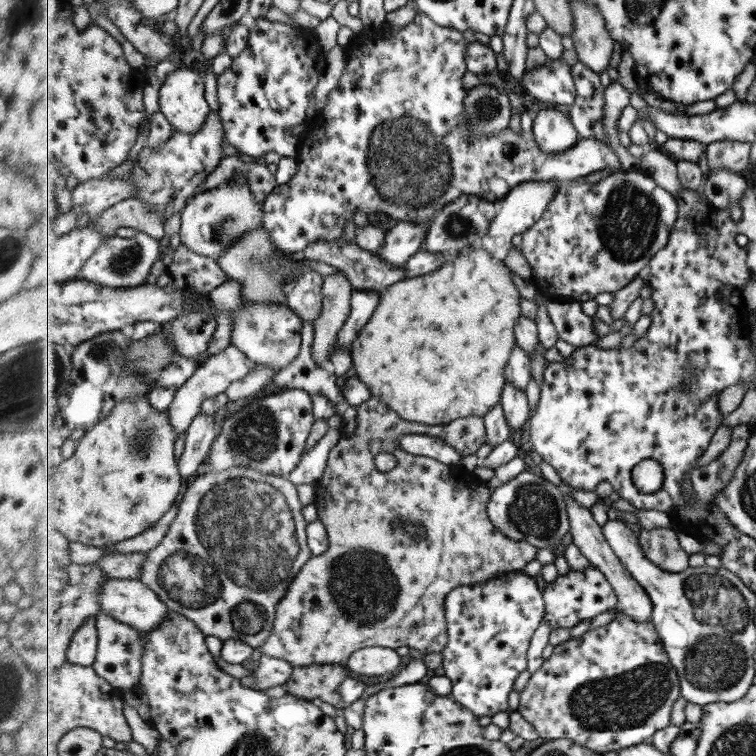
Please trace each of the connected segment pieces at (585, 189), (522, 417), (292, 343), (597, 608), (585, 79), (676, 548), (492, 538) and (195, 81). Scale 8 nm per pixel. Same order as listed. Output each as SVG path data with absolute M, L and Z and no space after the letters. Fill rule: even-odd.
M621 170L616 173L611 173L605 178L594 184L589 184L583 180L577 180L561 184L556 192L554 201L547 207L545 214L536 222L536 224L522 235L522 243L519 245L526 260L529 262L533 272L534 280L538 289L545 288L547 294L554 294L556 299L575 300L580 303L593 300L597 294L603 292L616 293L631 284L638 278L640 272L644 270L657 256L657 253L669 244L673 228L676 227L676 222L679 216L679 205L677 197L656 183L656 180L644 171L638 170Z
M507 381L500 403L503 405L512 434L519 433L521 428L532 418L527 394L524 390L517 388L517 385Z
M241 303L235 314L232 345L242 350L253 363L269 365L279 372L300 355L304 323L287 304Z
M591 566L585 571L571 569L569 574L559 575L558 579L547 583L544 588L544 599L546 602L546 616L551 628L573 628L585 618L595 618L611 608L619 610L619 597L616 589L612 587L608 577L596 566Z
M579 61L572 67L576 82L576 103L567 108L581 138L594 138L610 145L610 136L604 127L605 86L599 73Z
M642 529L639 537L645 554L657 567L675 573L685 572L690 568L690 554L679 544L675 529Z
M371 397L367 402L358 406L358 417L356 418L357 430L351 437L342 437L339 442L330 450L328 454L328 462L324 470L322 479L315 485L315 501L314 508L317 518L326 526L328 530L330 545L327 552L312 557L306 566L296 576L295 581L290 581L285 598L277 607L276 622L274 624L272 635L258 648L261 656L268 654L275 658L282 658L290 662L295 667L308 667L311 665L323 665L333 663L345 663L350 656L359 649L382 646L383 648L401 648L407 646L416 648L421 653L442 652L448 646L448 621L446 620L446 600L448 594L460 585L472 585L473 583L485 583L493 577L509 573L510 571L522 571L525 566L536 560L539 547L533 546L529 541L513 540L509 538L507 533L503 533L493 521L488 513L489 500L493 498L493 484L487 484L486 480L481 480L481 476L476 476L470 472L463 471L458 466L451 466L437 461L435 458L427 456L411 455L405 452L399 440L407 434L425 434L443 440L445 444L453 446L461 456L476 455L480 448L483 447L488 440L488 432L485 426L484 417L468 416L464 419L455 419L453 423L445 425L425 425L420 423L409 422L403 420L397 412L395 412L385 401L377 397ZM389 453L397 456L397 468L388 472L381 472L375 466L377 455ZM394 521L421 521L427 529L425 538L414 538L406 530L394 528Z
M179 66L160 88L160 110L181 132L199 132L212 112L205 100L206 84L203 80L201 74Z

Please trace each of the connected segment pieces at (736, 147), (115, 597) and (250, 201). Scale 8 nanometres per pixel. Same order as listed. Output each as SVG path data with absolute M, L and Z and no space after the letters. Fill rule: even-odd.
M722 140L707 145L709 168L719 170L728 168L738 173L751 162L751 142Z
M139 579L109 580L109 582L100 586L98 601L100 602L99 611L106 612L106 614L110 614L113 618L125 624L130 624L143 633L160 627L164 620L168 619L168 612L171 611L168 605L160 599L160 596Z
M237 172L230 184L233 186L229 186L229 182L227 182L224 186L219 185L214 189L196 193L191 200L188 200L188 206L182 210L181 214L179 233L181 244L188 246L197 254L218 259L239 237L245 237L249 230L264 226L264 201L255 200L255 194L251 192L251 186L249 186L249 178L243 172Z

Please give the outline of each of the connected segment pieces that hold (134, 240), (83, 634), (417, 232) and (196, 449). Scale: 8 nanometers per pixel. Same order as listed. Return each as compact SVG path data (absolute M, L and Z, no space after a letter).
M137 232L132 238L119 238L114 235L105 242L84 262L79 278L97 282L113 288L131 288L150 282L151 268L161 258L159 240L149 234Z
M90 616L76 632L72 643L68 646L68 660L75 664L91 666L98 653L99 629L98 618Z
M398 221L397 224L385 234L385 244L373 253L379 255L384 261L394 265L405 265L412 256L421 251L423 242L429 235L429 228L423 224L413 224L407 221Z
M199 414L186 432L186 447L179 460L180 474L184 479L198 477L208 461L212 445L217 438L215 416Z

